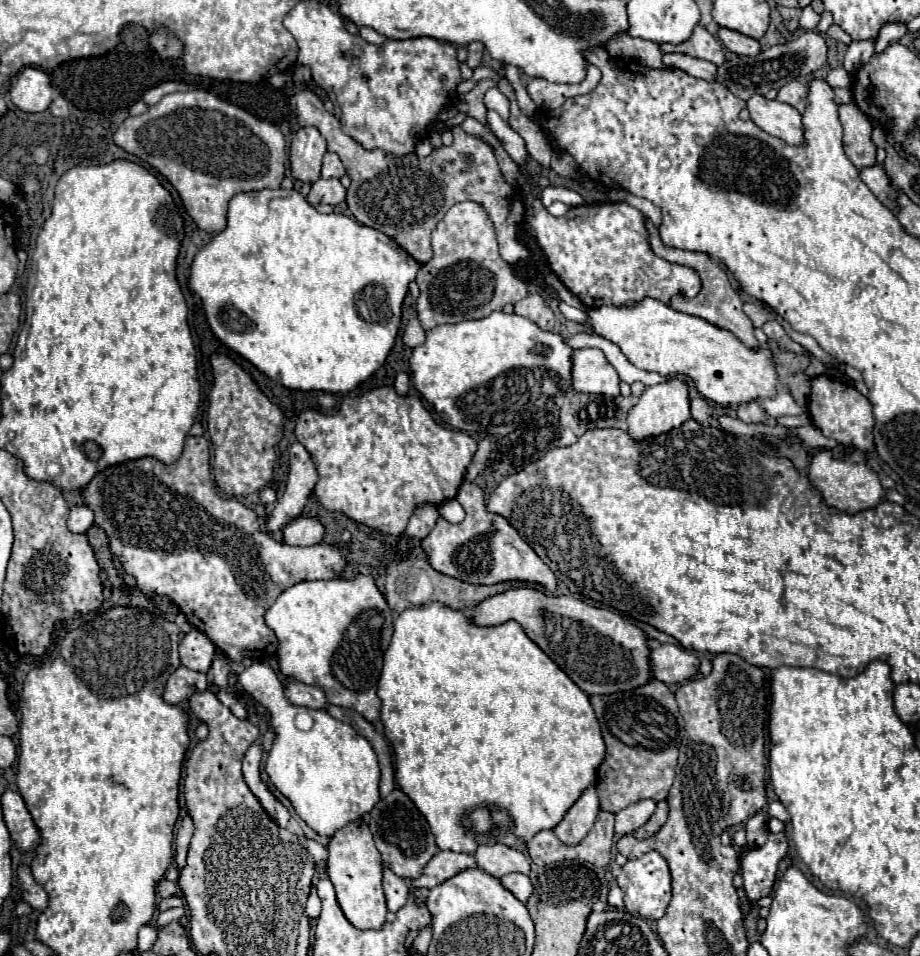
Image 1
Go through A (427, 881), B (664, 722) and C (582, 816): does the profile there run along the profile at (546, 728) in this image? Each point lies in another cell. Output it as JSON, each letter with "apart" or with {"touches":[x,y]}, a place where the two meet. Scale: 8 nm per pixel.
{"A":{"touches":[456,851]},"B":{"touches":[600,734]},"C":{"touches":[573,802]}}

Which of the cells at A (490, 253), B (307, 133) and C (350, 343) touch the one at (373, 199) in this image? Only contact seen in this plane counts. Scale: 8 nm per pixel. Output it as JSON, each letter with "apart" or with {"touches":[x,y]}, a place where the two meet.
{"A":{"touches":[488,220]},"B":{"touches":[320,134]},"C":{"touches":[390,238]}}

